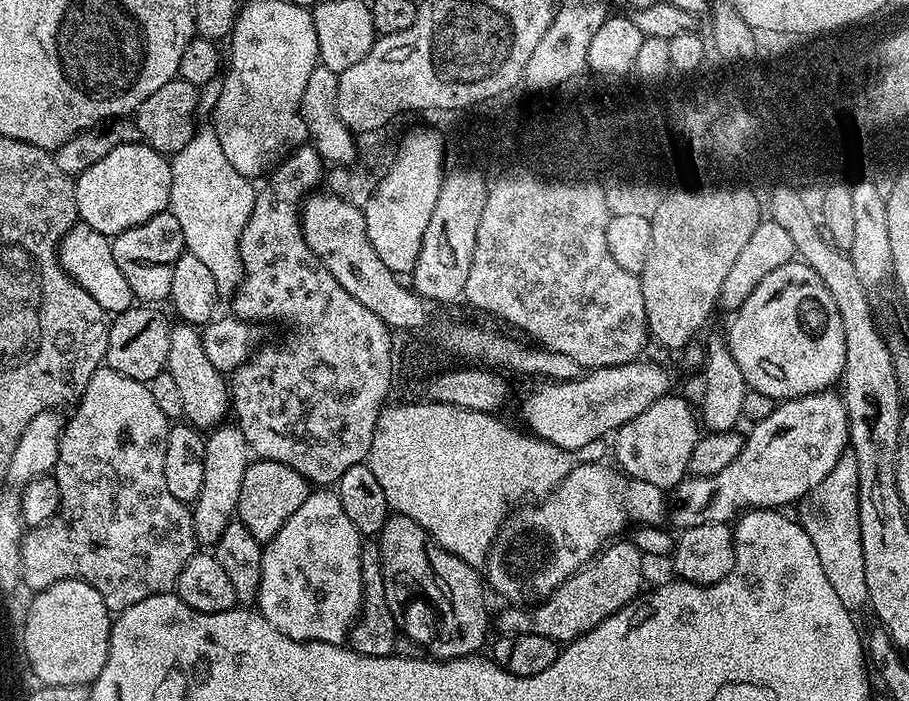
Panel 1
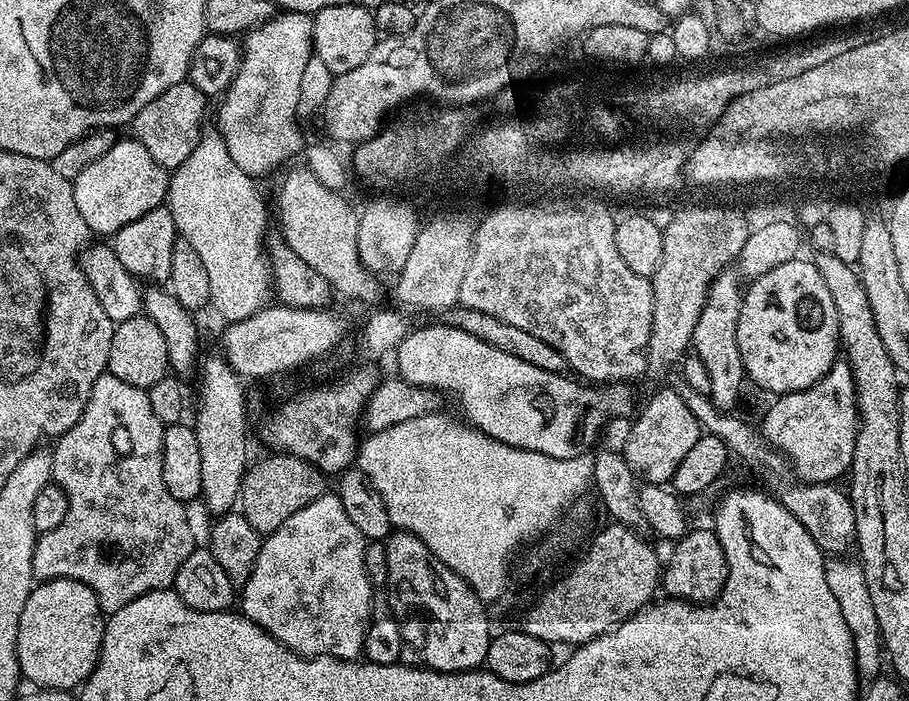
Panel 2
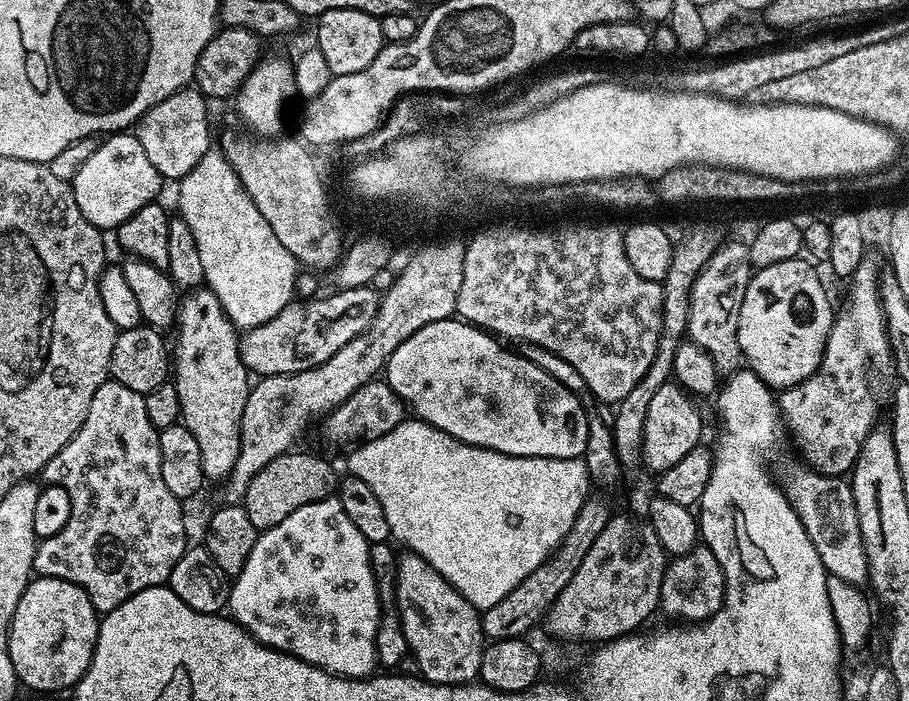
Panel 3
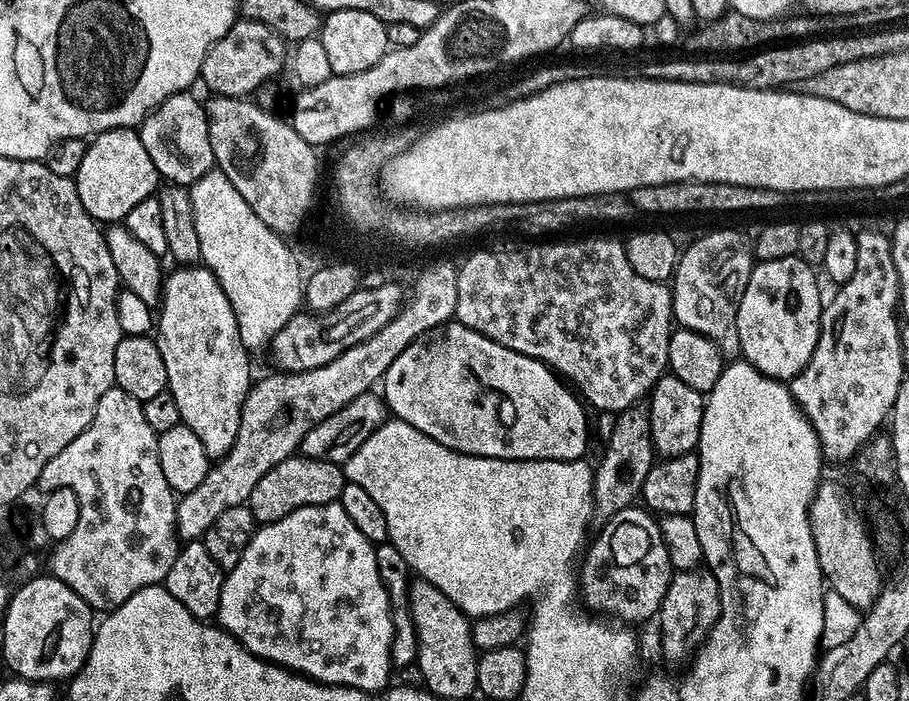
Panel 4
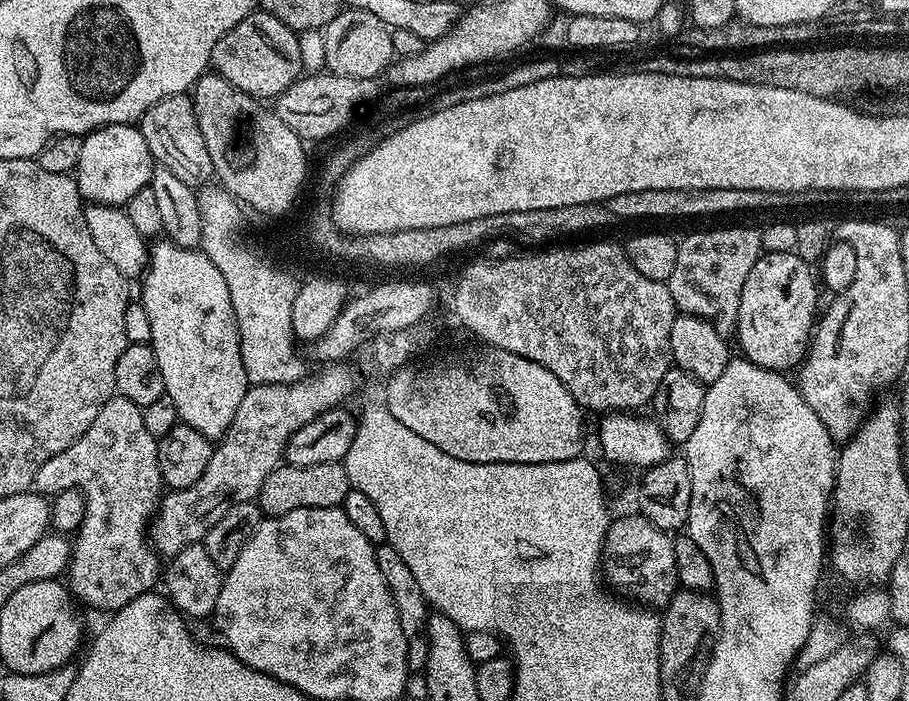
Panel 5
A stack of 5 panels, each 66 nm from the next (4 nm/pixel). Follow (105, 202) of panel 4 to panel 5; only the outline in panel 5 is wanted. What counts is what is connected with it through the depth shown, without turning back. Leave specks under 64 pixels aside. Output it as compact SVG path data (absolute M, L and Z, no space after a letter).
M111 124L83 137L74 179L85 201L126 206L138 190L151 185L153 167L150 146L146 146L146 138L142 138L139 127L136 124Z

